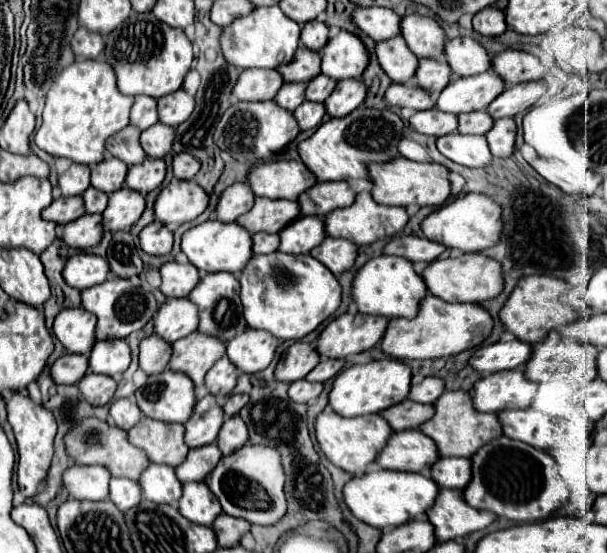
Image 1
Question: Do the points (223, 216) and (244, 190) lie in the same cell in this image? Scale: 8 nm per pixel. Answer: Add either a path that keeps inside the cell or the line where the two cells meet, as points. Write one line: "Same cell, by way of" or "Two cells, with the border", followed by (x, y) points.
Same cell, by way of (234, 203)

